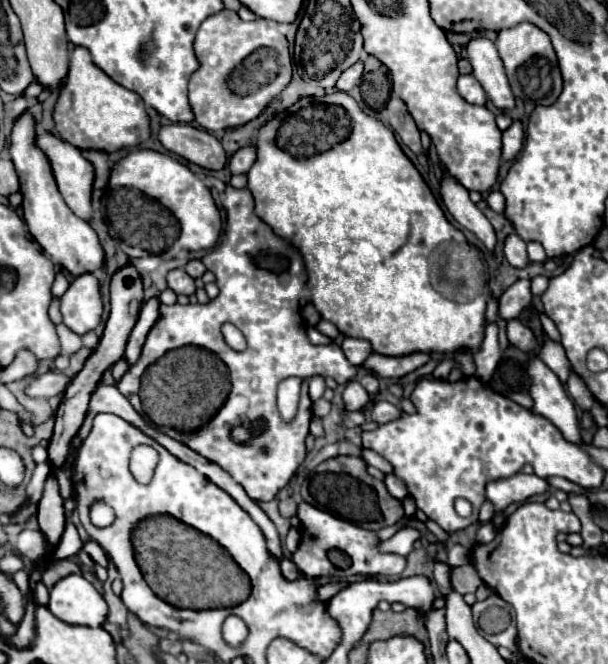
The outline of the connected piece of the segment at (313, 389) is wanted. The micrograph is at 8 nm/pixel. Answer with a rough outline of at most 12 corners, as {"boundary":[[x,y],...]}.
{"boundary":[[321,376],[308,379],[309,395],[313,402],[323,396],[325,379]]}

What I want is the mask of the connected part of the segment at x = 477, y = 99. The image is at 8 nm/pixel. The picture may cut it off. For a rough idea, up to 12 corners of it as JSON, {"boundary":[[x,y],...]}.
{"boundary":[[460,75],[458,93],[474,105],[486,105],[486,93],[472,75]]}

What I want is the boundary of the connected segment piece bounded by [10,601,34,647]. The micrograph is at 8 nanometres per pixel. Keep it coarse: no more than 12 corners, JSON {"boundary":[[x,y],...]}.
{"boundary":[[34,601],[28,603],[18,633],[10,637],[14,647],[30,645],[34,635]]}

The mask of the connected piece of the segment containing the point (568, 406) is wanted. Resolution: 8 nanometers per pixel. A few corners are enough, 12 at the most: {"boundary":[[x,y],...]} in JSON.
{"boundary":[[540,357],[526,363],[536,413],[568,441],[582,437],[576,409]]}

